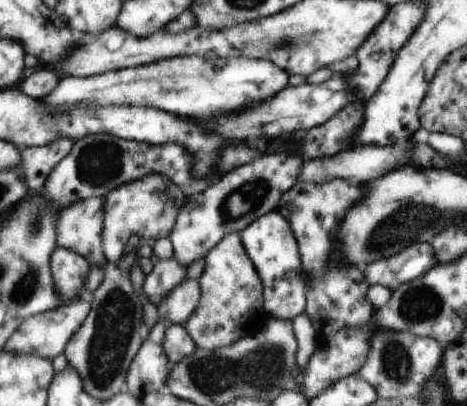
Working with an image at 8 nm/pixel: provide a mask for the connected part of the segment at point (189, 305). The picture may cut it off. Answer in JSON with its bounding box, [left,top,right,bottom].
[158,276,200,325]

